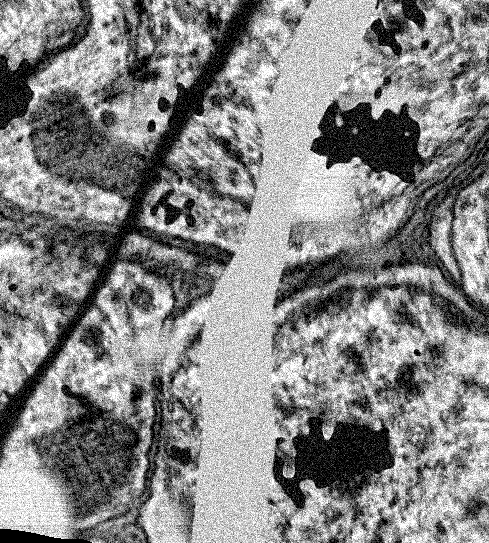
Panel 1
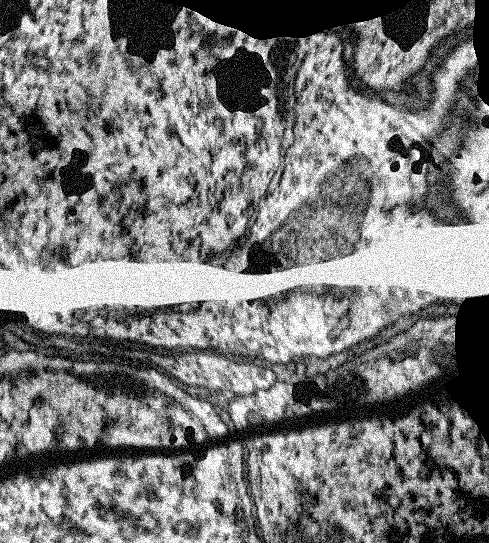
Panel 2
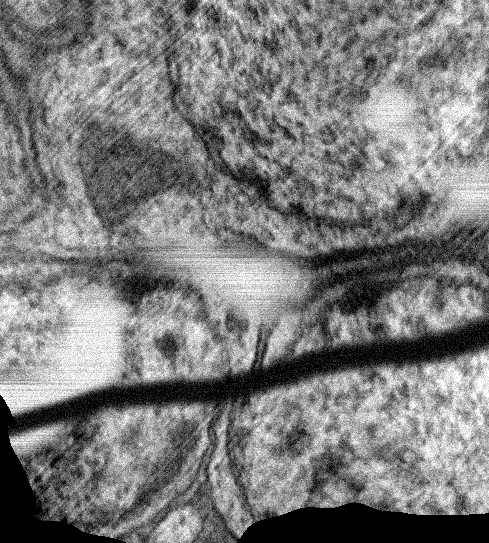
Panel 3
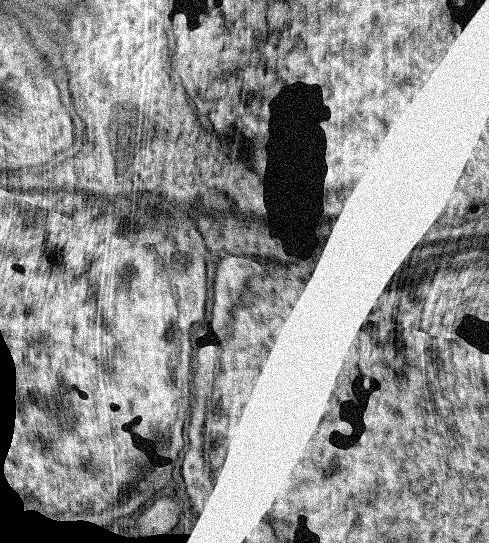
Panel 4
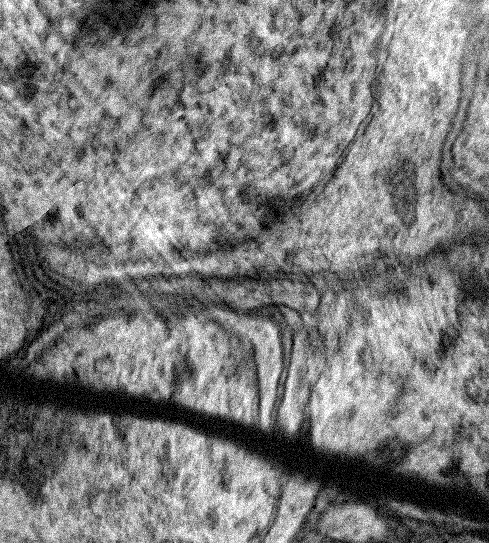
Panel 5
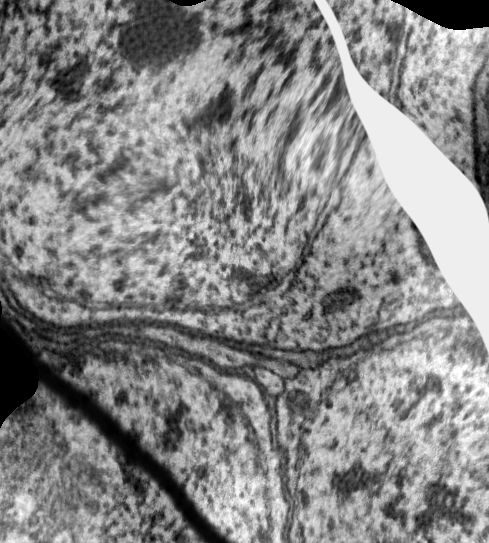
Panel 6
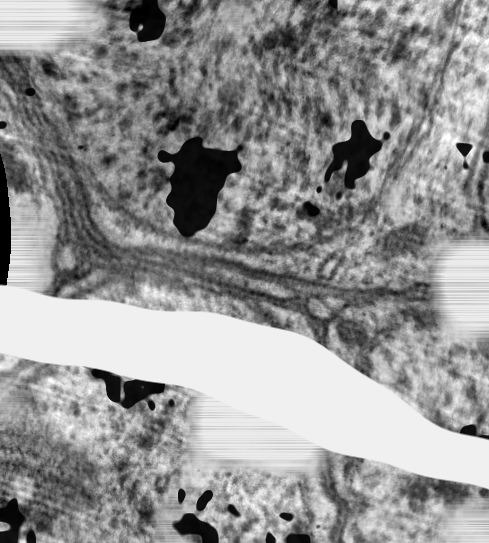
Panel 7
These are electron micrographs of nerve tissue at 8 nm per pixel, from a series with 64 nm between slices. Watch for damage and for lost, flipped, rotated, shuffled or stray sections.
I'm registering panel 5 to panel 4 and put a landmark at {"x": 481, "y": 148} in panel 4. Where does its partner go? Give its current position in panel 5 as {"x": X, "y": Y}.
{"x": 109, "y": 190}

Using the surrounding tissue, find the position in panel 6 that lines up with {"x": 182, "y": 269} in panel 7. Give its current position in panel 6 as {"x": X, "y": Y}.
{"x": 117, "y": 340}

